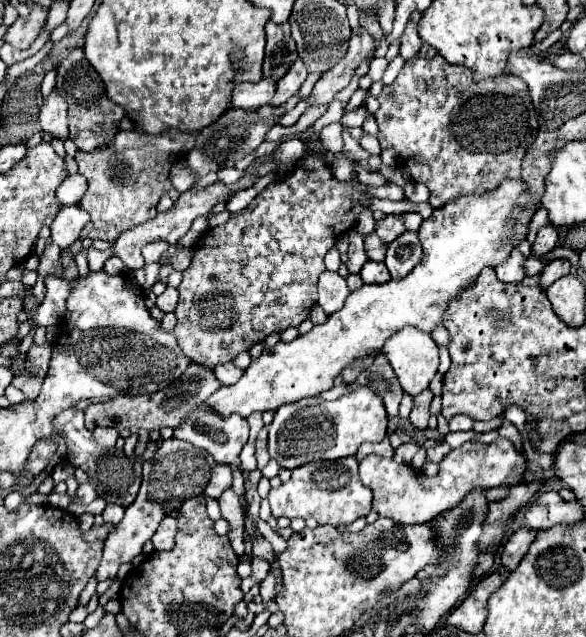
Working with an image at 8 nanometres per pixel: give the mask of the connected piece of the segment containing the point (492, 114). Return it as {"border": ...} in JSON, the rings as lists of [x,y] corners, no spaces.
{"border":[[[423,45],[423,51],[415,59],[405,61],[397,79],[383,87],[377,97],[381,107],[375,113],[379,125],[381,147],[395,147],[401,165],[411,173],[411,179],[427,185],[431,191],[429,203],[433,207],[455,201],[469,193],[485,193],[499,185],[503,177],[519,177],[521,159],[529,145],[537,137],[539,117],[531,105],[527,85],[509,73],[489,77],[483,81],[471,81],[471,71],[463,65],[449,65],[431,45]]]}

